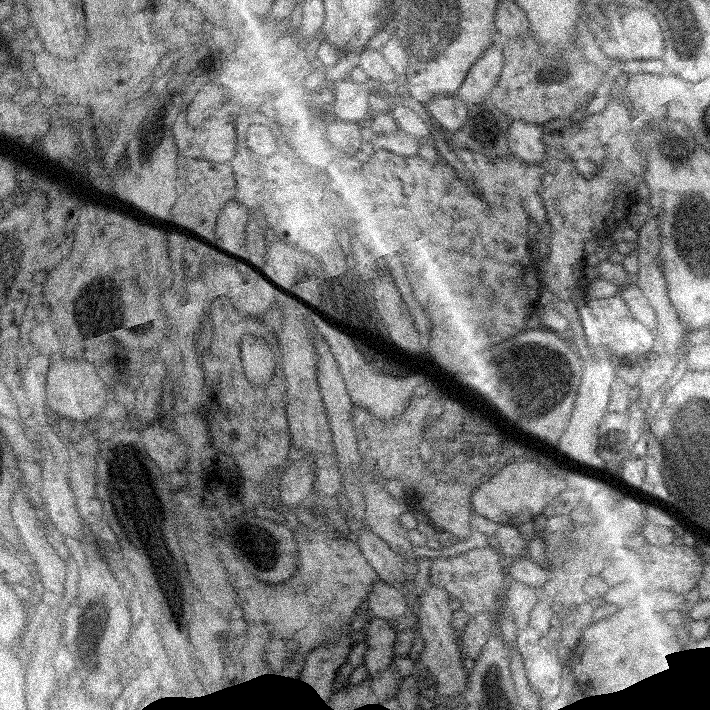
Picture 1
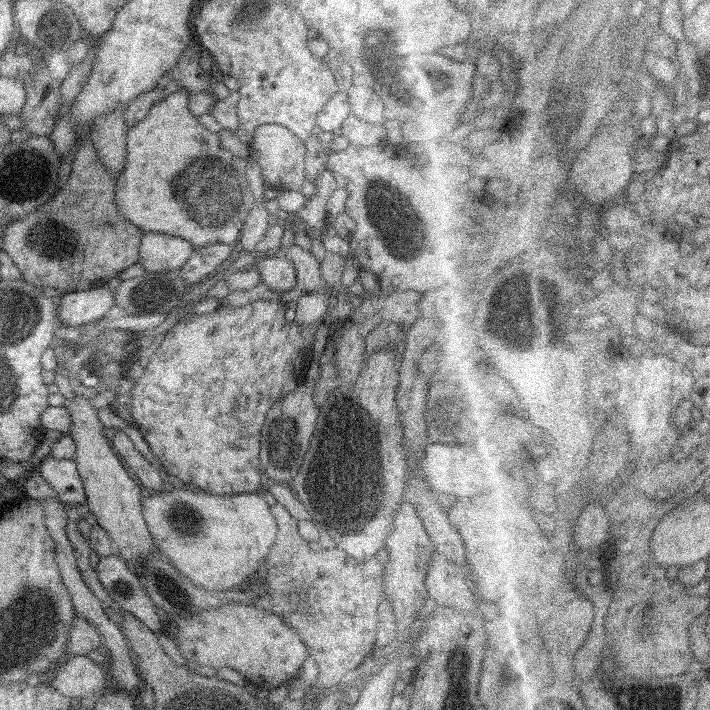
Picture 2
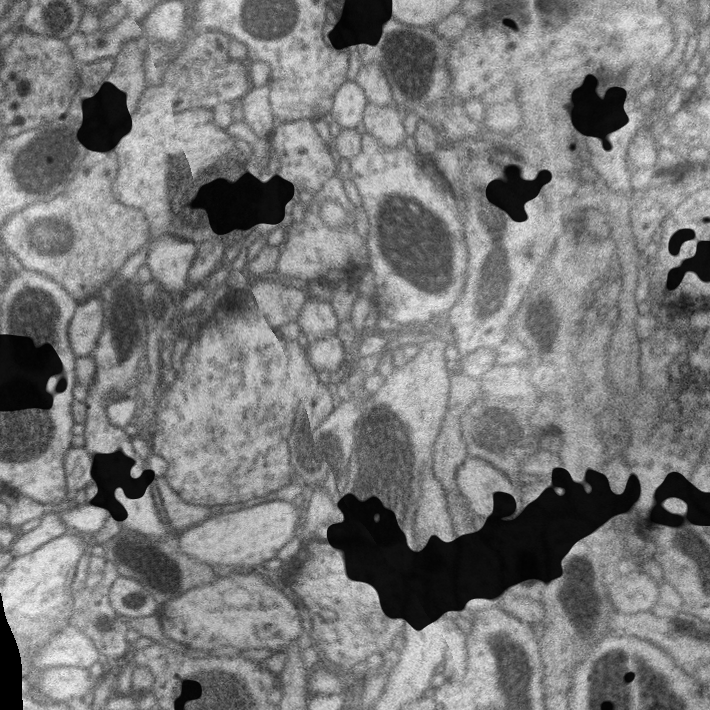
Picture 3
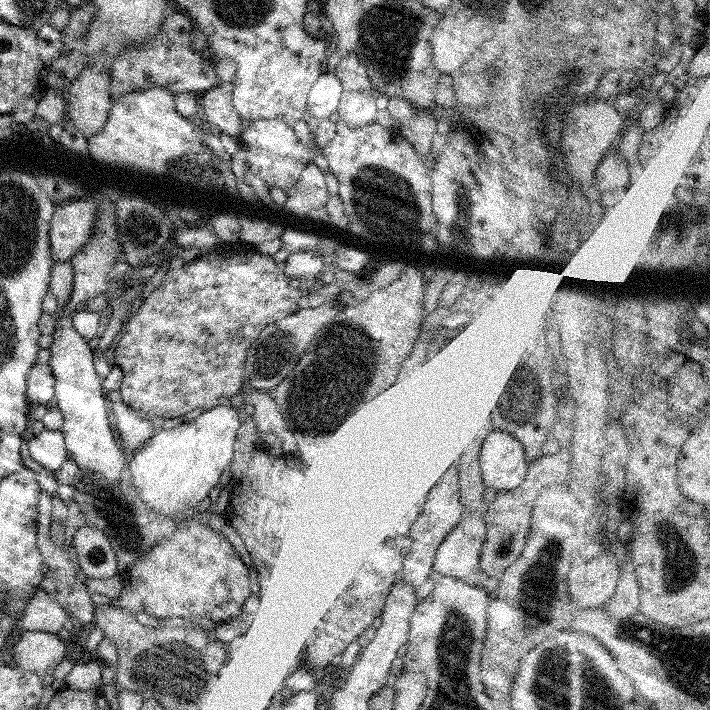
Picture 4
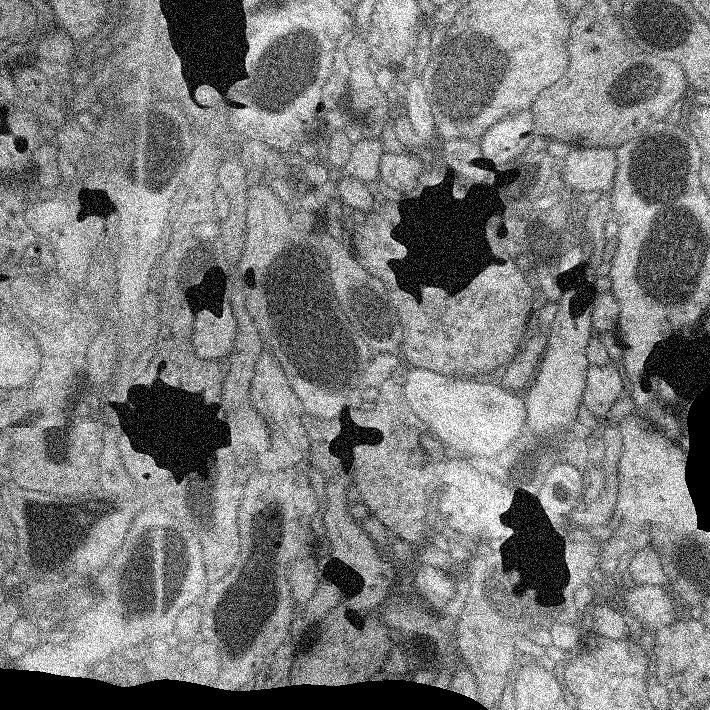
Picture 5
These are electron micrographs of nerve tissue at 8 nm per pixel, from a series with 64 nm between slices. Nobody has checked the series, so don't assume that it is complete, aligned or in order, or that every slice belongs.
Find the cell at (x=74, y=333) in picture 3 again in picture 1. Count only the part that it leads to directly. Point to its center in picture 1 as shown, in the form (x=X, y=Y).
(x=527, y=142)

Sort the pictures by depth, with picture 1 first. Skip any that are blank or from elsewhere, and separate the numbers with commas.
1, 2, 5, 4, 3

